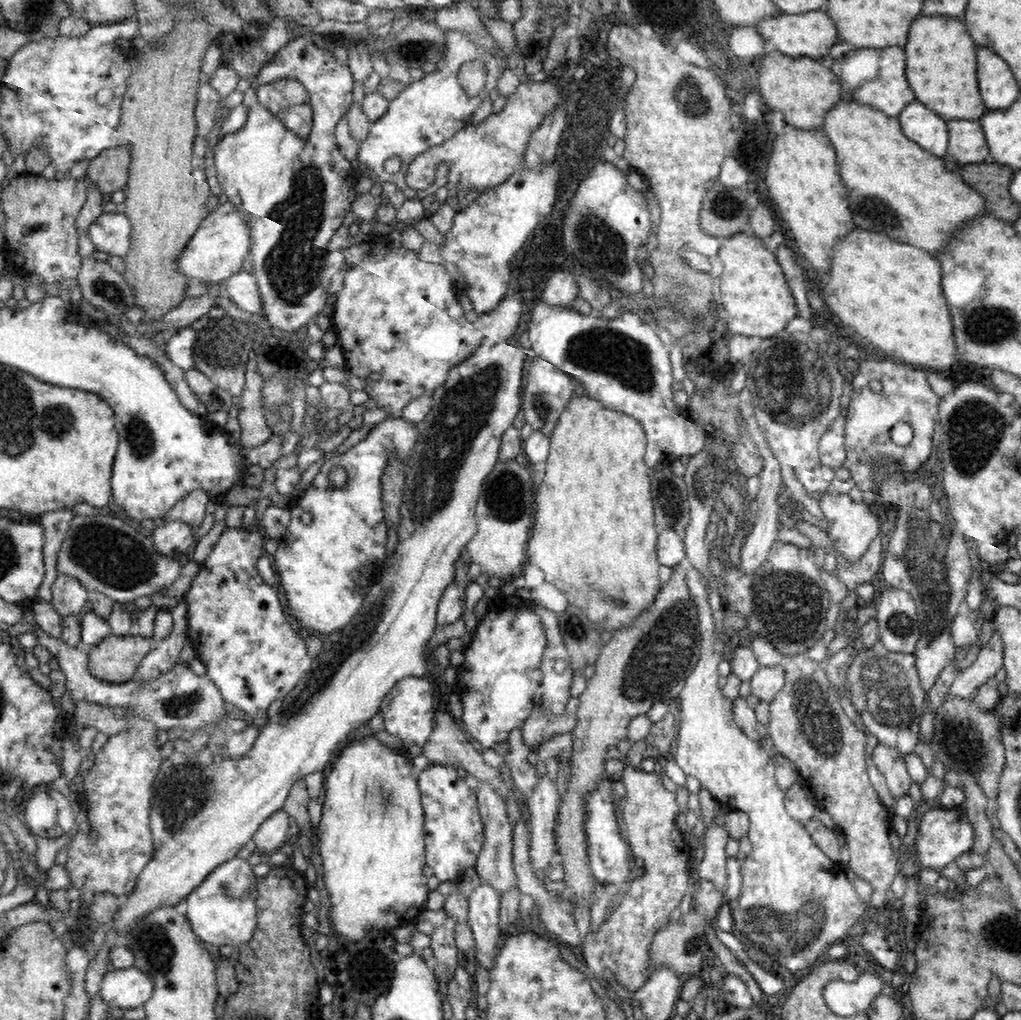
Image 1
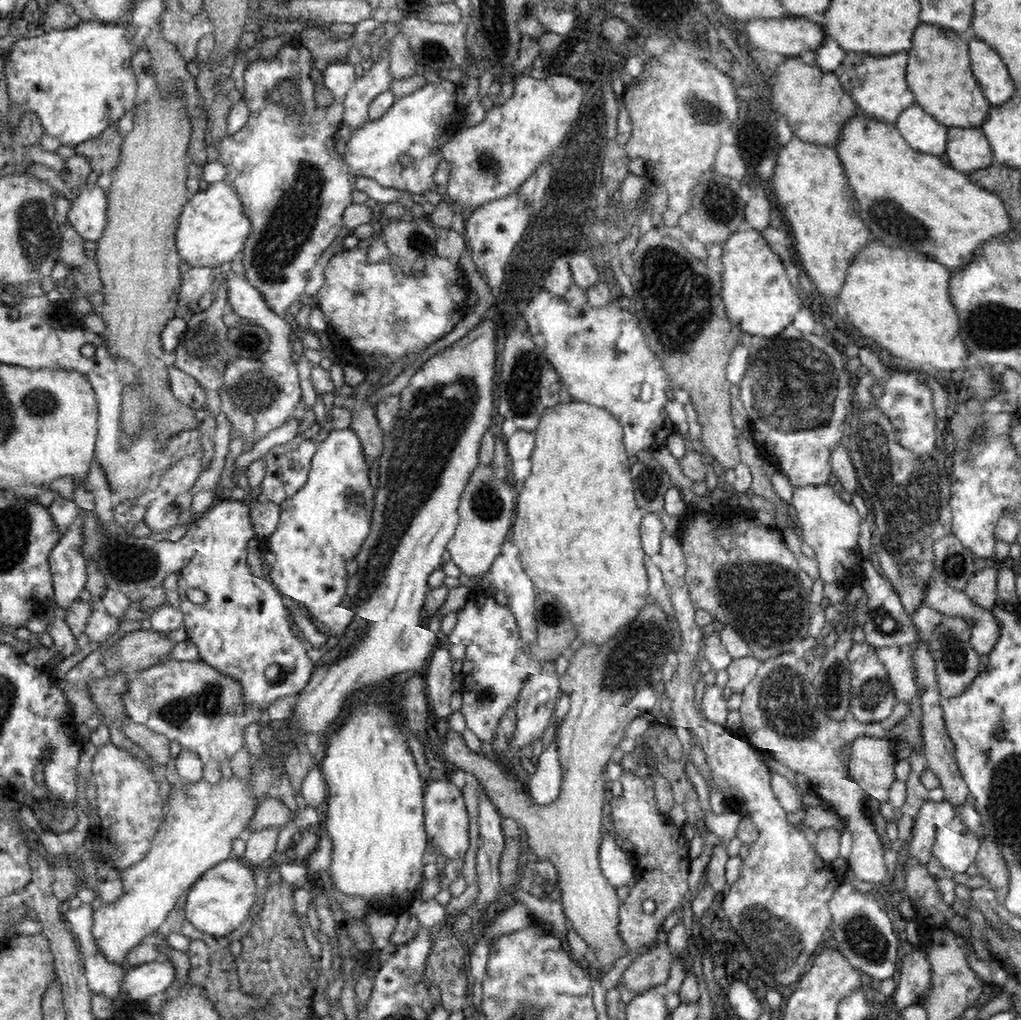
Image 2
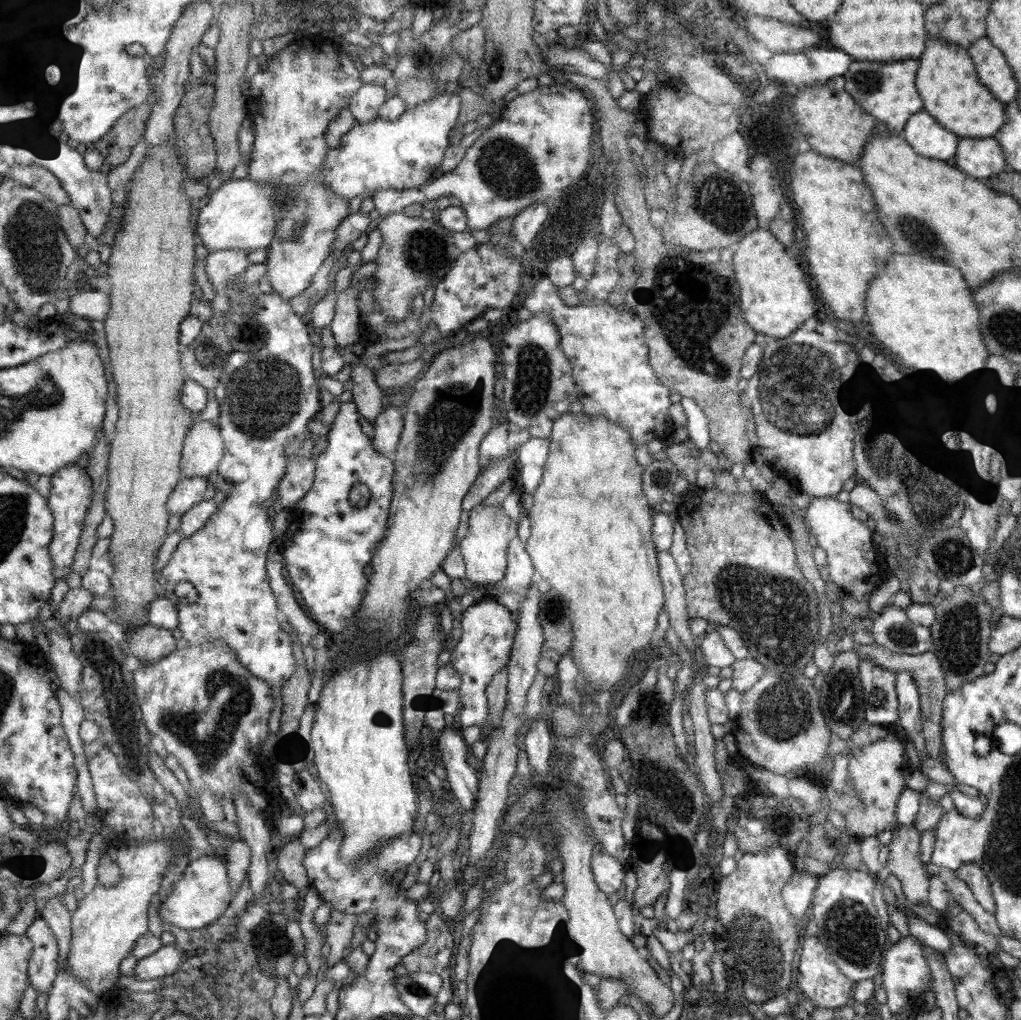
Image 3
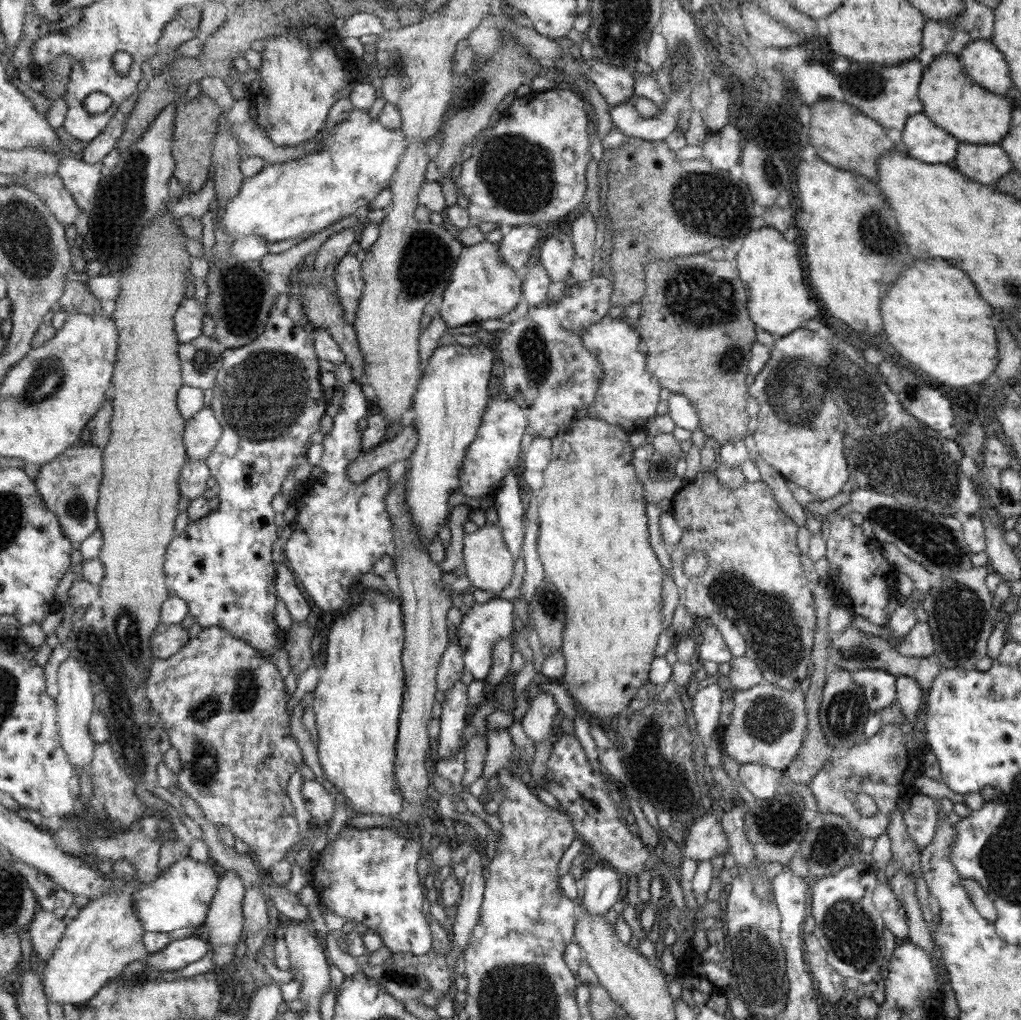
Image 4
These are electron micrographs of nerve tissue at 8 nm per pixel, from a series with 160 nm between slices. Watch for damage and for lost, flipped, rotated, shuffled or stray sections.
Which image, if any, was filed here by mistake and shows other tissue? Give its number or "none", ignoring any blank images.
none

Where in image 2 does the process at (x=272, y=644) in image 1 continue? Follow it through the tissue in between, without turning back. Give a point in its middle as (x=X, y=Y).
(x=243, y=629)

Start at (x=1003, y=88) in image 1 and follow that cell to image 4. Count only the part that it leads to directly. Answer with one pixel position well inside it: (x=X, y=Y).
(x=983, y=63)

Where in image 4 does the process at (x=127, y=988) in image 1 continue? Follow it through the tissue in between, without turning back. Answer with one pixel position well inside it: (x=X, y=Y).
(x=179, y=954)

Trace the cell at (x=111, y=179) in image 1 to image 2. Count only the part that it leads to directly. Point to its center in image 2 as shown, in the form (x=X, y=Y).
(x=105, y=153)

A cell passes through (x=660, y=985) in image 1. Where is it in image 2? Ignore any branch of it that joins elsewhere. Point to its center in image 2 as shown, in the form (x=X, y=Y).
(x=645, y=1011)

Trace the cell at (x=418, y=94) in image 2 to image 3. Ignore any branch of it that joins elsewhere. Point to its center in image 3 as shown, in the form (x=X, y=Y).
(x=401, y=155)

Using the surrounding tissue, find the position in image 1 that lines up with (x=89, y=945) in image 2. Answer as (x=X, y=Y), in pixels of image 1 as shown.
(x=89, y=946)

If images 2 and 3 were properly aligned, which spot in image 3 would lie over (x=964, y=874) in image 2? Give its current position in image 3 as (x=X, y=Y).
(x=955, y=871)

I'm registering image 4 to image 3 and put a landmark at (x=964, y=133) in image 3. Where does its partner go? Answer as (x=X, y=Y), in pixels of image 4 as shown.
(x=964, y=133)

